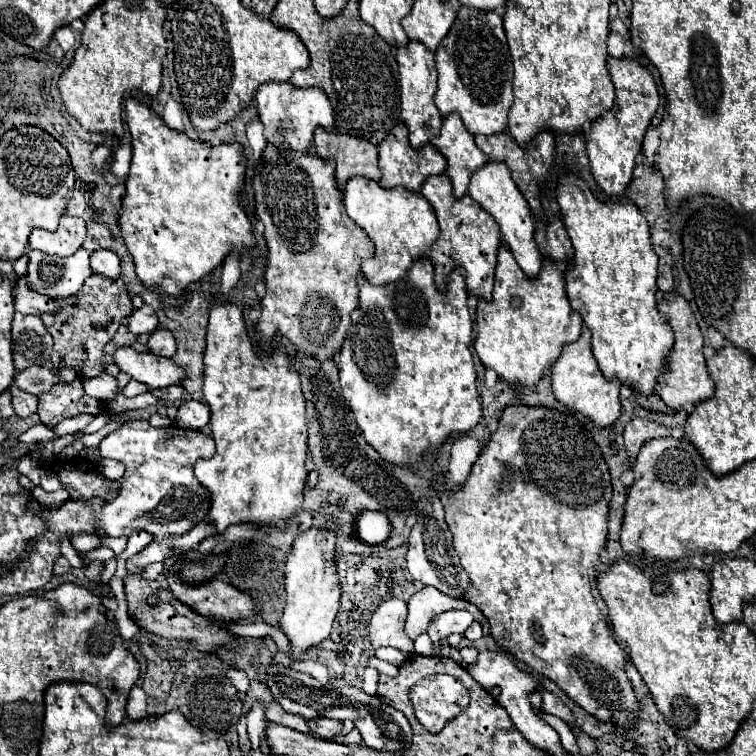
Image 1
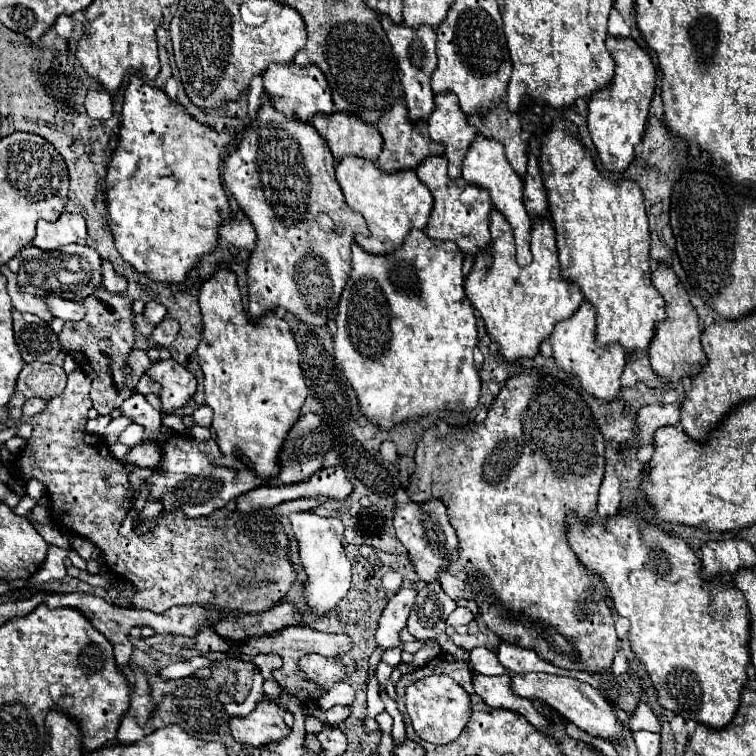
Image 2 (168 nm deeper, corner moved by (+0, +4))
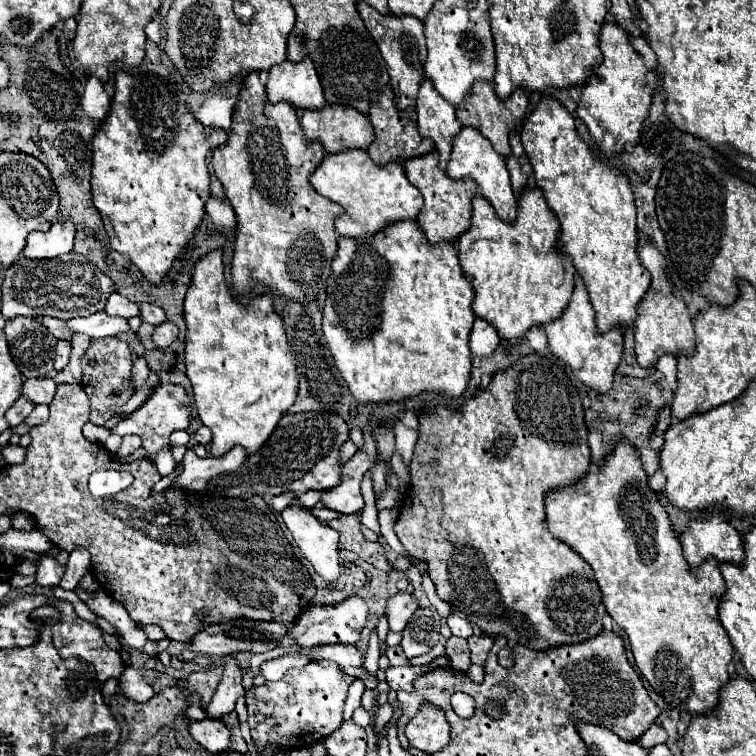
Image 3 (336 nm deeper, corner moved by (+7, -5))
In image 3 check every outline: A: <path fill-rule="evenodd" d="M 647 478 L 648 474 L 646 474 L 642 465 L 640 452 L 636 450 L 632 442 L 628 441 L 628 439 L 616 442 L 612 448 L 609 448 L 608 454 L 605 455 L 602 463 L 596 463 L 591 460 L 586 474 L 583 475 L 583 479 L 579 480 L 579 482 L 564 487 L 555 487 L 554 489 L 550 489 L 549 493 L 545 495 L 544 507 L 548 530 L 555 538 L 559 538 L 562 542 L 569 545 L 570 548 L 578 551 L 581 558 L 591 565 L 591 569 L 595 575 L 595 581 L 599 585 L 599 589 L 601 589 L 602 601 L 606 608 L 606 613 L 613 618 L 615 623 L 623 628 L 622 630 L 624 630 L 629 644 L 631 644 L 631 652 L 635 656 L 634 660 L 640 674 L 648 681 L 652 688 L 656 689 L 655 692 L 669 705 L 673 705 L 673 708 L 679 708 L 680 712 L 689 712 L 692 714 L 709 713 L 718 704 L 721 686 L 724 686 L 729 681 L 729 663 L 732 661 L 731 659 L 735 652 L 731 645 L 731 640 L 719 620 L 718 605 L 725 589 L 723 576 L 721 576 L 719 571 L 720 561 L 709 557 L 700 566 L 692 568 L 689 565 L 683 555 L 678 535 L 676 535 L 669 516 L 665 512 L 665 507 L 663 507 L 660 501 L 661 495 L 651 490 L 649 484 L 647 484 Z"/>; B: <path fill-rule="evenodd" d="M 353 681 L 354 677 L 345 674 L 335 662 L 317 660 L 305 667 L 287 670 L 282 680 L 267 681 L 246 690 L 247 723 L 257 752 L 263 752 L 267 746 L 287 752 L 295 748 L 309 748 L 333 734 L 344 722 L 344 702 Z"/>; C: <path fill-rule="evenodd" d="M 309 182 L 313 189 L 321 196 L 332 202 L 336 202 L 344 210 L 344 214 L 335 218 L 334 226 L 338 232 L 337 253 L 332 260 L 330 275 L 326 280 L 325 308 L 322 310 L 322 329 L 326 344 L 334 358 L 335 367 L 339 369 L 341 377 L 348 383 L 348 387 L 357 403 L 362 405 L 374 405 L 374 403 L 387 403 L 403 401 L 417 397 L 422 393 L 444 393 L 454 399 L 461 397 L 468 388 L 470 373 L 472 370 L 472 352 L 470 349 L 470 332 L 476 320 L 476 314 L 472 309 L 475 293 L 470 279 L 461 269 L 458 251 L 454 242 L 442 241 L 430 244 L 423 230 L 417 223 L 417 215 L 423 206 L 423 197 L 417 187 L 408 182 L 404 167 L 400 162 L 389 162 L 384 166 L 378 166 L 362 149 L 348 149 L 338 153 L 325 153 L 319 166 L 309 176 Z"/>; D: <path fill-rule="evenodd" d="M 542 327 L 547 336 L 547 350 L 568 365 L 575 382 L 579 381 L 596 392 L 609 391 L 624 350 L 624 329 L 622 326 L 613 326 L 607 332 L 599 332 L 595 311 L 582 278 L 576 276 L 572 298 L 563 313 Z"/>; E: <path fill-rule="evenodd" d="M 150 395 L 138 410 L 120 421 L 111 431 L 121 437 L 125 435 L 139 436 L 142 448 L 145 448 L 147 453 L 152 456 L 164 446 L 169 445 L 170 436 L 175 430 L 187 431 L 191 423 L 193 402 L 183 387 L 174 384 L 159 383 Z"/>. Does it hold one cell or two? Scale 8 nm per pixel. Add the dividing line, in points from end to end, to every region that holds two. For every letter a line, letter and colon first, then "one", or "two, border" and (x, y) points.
A: one
B: one
C: two, border (416, 219), (393, 221), (371, 235), (361, 237), (338, 235)
D: one
E: one

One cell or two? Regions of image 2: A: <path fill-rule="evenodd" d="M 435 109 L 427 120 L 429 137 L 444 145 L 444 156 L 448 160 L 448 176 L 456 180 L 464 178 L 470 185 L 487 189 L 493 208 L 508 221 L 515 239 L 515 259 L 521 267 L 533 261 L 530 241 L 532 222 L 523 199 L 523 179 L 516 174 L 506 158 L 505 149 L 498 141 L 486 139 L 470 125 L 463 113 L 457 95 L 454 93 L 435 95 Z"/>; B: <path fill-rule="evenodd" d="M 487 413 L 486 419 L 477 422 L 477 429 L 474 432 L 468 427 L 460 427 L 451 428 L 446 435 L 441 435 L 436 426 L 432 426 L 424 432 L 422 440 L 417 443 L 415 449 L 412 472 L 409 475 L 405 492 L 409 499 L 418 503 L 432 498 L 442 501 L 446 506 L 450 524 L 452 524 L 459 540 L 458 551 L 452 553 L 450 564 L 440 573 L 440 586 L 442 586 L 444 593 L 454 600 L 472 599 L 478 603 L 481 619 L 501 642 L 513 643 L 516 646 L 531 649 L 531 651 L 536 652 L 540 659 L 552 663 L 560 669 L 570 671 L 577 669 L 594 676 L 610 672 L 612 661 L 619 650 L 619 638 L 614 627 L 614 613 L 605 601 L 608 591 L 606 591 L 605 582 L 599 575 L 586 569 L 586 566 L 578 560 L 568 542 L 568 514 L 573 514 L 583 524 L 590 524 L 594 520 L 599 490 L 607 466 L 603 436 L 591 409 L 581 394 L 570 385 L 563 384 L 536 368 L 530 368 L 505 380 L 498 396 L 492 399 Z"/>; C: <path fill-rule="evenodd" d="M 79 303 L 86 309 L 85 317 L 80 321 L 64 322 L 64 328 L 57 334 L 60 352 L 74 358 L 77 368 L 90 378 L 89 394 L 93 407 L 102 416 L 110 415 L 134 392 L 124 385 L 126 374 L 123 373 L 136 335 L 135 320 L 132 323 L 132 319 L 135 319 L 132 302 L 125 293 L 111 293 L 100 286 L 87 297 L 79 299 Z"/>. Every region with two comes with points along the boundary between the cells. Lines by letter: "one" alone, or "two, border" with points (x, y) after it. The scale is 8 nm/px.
A: two, border (479, 134), (461, 162), (462, 177)
B: one
C: one

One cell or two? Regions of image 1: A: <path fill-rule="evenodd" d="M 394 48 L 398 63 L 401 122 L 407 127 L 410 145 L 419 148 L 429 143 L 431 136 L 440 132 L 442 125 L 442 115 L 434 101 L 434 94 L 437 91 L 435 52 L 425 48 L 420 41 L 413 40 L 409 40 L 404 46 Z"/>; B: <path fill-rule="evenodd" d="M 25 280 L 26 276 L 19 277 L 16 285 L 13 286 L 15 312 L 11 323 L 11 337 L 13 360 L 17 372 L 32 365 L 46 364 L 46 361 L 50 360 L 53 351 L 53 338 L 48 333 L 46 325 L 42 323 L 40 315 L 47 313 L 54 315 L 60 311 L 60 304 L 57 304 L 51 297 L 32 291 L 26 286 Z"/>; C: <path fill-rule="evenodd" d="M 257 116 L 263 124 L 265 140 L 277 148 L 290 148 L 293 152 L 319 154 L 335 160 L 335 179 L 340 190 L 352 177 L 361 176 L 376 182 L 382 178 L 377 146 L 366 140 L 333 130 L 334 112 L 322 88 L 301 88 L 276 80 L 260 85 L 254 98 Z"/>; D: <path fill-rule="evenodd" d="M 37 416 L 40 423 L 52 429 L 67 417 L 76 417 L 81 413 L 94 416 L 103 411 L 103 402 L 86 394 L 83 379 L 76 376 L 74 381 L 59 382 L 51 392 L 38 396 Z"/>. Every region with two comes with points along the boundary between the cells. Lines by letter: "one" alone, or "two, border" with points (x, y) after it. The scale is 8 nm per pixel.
A: one
B: two, border (15, 311), (18, 310), (24, 314), (36, 314), (39, 316)
C: two, border (332, 130), (319, 126), (313, 132), (313, 150)
D: one

